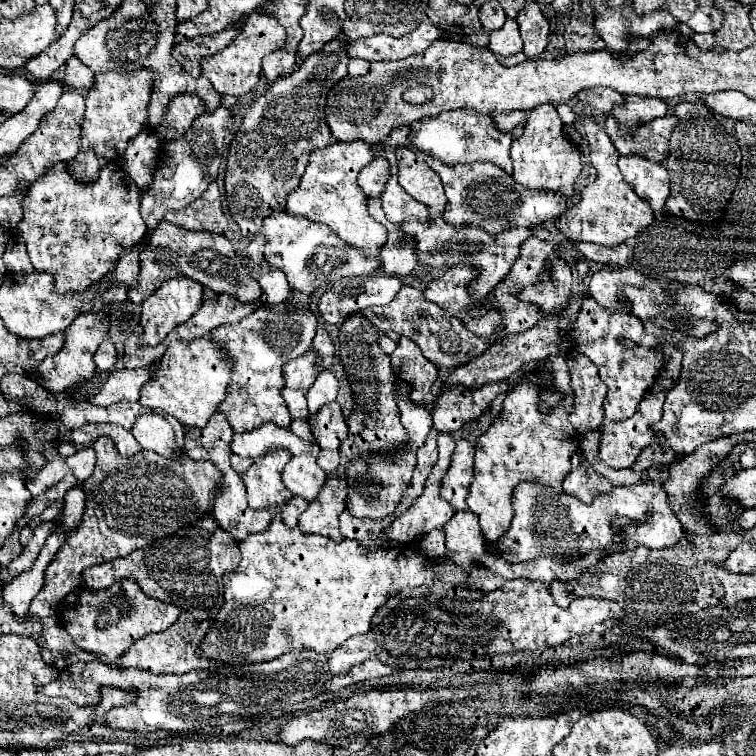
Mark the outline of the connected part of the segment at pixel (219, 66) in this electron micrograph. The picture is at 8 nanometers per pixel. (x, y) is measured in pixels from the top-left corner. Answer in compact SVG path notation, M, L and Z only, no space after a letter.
M253 11L249 15L249 19L245 21L241 33L217 55L209 57L203 61L203 75L213 83L213 87L219 93L227 93L227 95L245 95L249 93L257 81L259 81L259 73L261 73L261 59L277 49L281 49L285 43L285 29L279 25L279 21L273 15L267 13L259 13Z

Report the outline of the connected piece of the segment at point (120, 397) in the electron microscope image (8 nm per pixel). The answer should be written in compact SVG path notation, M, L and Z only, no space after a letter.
M149 367L123 368L111 373L107 381L99 389L85 395L85 399L101 407L107 407L119 401L137 401L141 385L145 385L145 381L149 381Z

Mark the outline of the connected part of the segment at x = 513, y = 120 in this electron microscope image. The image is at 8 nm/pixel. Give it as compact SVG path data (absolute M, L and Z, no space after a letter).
M511 111L507 115L499 115L499 113L491 113L491 119L493 119L493 125L497 131L501 133L509 133L513 131L519 123L523 123L527 119L527 113L525 111Z

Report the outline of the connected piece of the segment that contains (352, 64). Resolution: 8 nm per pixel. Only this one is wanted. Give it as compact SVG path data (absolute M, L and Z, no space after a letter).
M361 59L349 61L349 77L363 77L369 73L369 63Z

